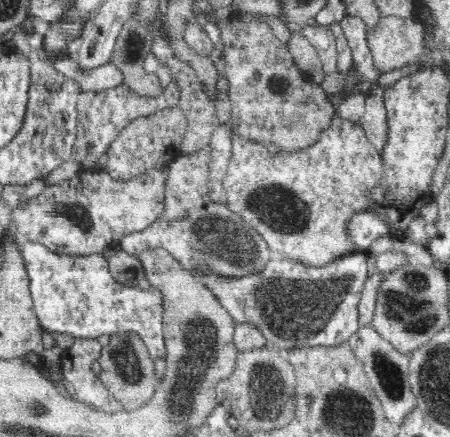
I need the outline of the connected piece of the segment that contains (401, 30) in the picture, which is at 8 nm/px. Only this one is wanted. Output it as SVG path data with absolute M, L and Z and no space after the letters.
M381 16L380 23L374 28L367 28L367 44L372 53L374 68L379 70L394 70L394 68L406 68L412 62L427 60L427 44L423 37L422 22L417 17L402 18L394 16Z

